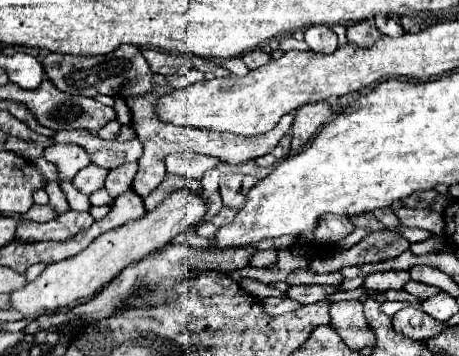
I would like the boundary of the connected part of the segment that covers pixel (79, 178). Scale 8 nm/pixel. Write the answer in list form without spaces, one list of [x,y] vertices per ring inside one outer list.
[[[90,164],[74,177],[74,185],[76,185],[76,189],[80,189],[82,193],[92,195],[96,189],[102,189],[102,187],[104,187],[104,181],[106,181],[106,175],[108,175],[108,173],[108,170]]]

